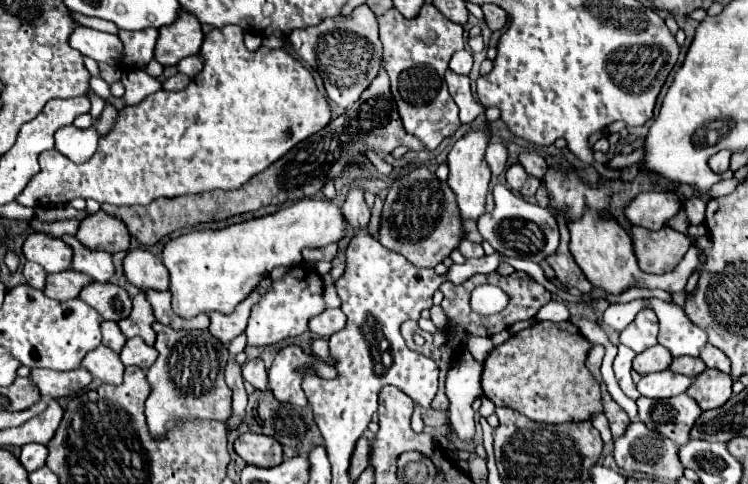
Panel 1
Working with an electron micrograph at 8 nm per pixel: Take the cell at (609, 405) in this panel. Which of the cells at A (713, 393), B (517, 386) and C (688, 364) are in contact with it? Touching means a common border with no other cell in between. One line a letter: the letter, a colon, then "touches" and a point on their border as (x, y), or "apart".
A: apart
B: touches (601, 397)
C: apart

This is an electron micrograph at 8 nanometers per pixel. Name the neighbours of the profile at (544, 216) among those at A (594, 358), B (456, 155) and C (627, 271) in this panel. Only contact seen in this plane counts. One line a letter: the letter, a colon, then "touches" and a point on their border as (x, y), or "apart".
A: apart
B: touches (478, 217)
C: touches (551, 211)

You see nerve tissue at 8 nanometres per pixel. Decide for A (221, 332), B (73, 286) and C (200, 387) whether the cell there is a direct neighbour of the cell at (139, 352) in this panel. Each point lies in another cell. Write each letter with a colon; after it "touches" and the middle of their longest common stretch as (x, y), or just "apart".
A: apart
B: apart
C: touches (156, 358)

